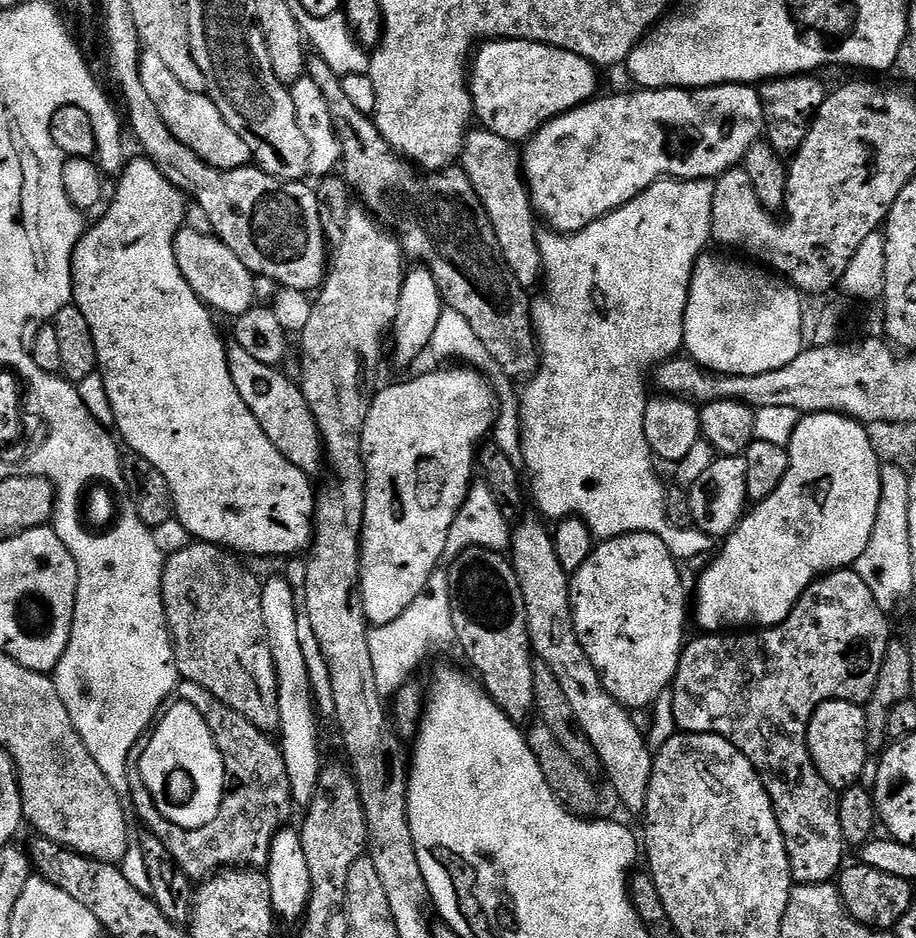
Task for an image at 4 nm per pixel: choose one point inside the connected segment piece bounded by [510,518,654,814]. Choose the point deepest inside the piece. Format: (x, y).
(625, 756)

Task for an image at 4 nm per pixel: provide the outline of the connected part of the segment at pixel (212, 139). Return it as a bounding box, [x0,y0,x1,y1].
[140,51,252,170]

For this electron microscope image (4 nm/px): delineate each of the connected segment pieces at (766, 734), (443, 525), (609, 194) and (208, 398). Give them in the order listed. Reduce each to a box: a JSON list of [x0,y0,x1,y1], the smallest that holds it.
[[670,568,894,884],[360,366,500,625],[522,84,764,234],[72,158,318,556]]

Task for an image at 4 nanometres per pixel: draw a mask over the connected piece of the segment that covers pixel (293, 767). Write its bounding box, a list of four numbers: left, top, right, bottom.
[262,576,320,806]

